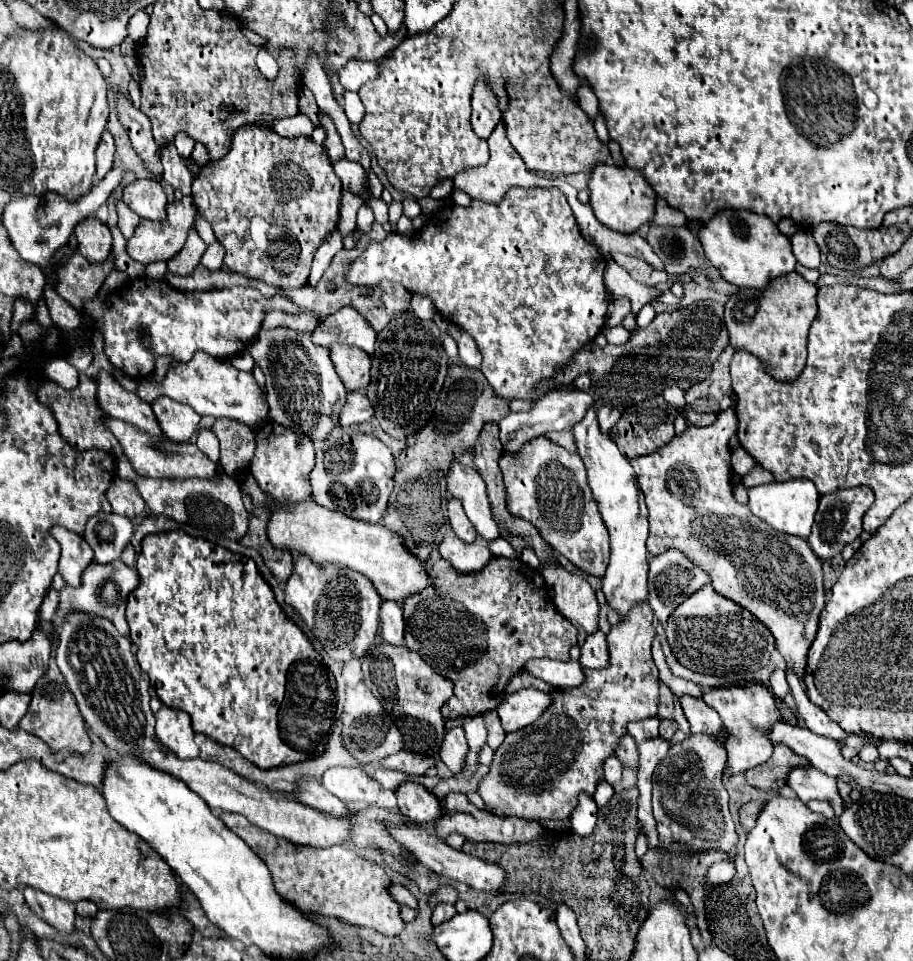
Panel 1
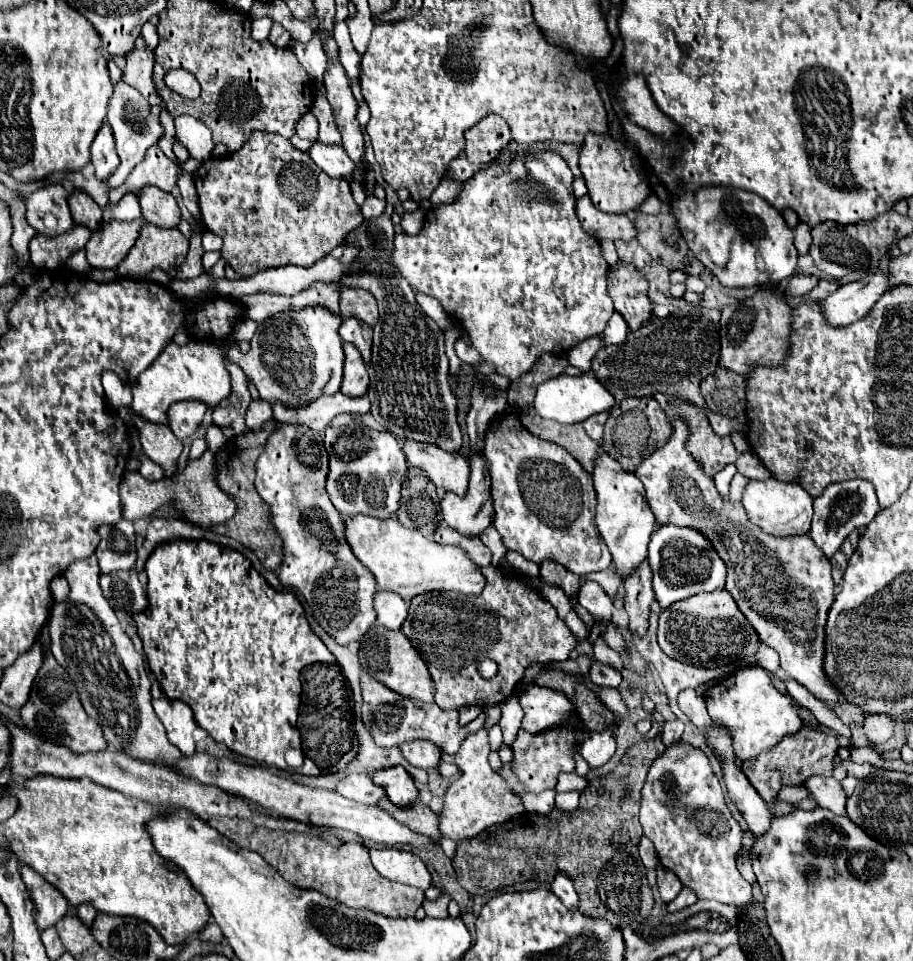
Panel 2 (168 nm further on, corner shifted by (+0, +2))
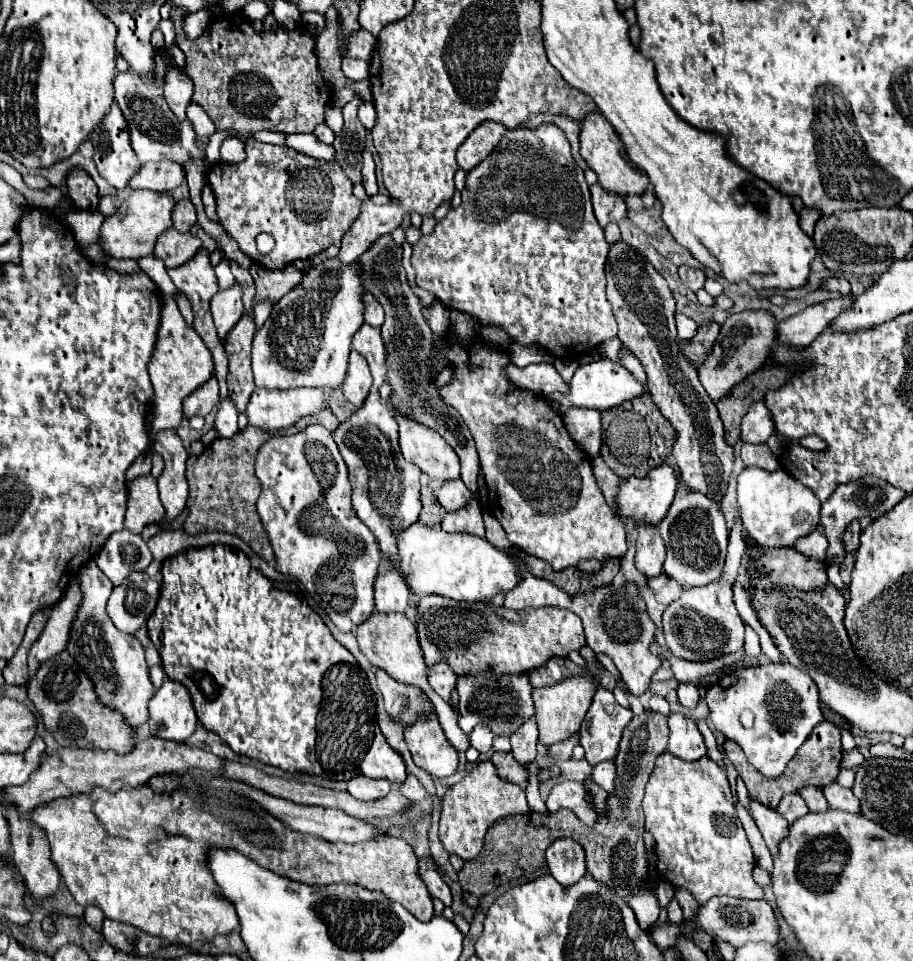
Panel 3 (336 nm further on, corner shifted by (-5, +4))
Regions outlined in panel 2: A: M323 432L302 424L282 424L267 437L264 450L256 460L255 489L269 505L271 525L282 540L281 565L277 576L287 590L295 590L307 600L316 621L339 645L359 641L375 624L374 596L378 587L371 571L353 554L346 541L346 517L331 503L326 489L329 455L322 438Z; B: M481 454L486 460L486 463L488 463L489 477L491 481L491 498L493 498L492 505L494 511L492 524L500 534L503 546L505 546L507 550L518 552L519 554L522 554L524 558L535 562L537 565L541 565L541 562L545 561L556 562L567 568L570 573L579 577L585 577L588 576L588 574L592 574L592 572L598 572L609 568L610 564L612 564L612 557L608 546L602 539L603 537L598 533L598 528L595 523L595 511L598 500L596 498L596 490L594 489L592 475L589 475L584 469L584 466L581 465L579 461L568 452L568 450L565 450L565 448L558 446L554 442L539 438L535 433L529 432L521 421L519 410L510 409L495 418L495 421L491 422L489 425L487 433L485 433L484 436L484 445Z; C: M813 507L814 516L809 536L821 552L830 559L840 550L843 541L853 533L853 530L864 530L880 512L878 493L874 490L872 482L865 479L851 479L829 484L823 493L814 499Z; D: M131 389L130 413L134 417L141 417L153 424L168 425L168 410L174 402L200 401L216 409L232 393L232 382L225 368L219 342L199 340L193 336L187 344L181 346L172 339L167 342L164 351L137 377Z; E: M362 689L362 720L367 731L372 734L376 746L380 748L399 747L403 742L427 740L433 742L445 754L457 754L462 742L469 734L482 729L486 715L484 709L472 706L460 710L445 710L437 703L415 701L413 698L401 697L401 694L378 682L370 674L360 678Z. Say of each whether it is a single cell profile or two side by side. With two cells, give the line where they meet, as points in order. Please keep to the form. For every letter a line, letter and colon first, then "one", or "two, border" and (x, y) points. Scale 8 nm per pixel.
A: one
B: one
C: one
D: one
E: two, border (458, 711), (457, 722), (461, 726), (466, 725), (480, 713), (483, 713)

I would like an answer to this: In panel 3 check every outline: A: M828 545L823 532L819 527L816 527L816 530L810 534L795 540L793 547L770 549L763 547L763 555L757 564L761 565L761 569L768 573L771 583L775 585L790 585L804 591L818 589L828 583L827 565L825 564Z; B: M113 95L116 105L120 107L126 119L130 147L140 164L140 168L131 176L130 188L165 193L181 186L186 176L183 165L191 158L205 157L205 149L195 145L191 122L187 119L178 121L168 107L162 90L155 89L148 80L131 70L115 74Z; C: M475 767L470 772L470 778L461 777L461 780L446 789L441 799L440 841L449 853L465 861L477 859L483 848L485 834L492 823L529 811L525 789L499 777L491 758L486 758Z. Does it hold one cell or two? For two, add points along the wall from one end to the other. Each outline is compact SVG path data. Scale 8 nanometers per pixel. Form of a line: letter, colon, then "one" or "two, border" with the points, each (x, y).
A: two, border (792, 548), (809, 559), (824, 563)
B: two, border (140, 165), (145, 161), (160, 161), (163, 159), (171, 159), (182, 165)
C: one

